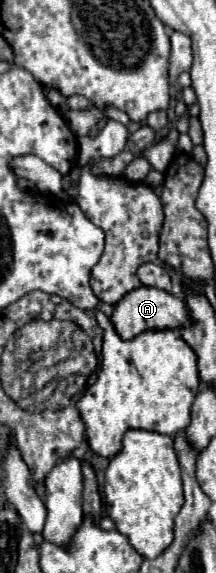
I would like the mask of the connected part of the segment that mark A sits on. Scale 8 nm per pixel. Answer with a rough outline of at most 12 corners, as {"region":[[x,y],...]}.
{"region":[[140,286],[112,312],[122,340],[190,326],[182,298]]}

